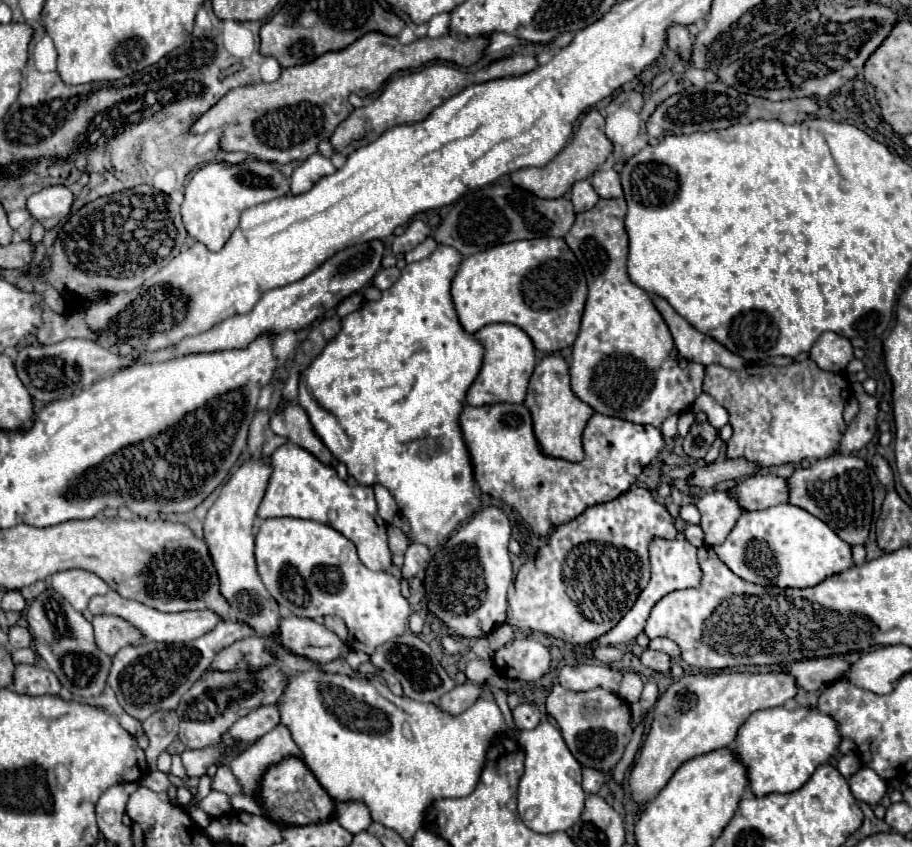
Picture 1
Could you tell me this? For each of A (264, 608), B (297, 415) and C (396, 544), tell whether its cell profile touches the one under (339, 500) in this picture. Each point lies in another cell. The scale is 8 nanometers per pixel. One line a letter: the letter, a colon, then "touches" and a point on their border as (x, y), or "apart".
A: touches (267, 481)
B: touches (311, 453)
C: touches (388, 546)

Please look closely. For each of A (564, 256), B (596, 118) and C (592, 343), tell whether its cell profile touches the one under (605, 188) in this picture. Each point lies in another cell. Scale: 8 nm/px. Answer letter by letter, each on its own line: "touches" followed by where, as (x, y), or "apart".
A: apart
B: touches (595, 171)
C: touches (610, 198)

